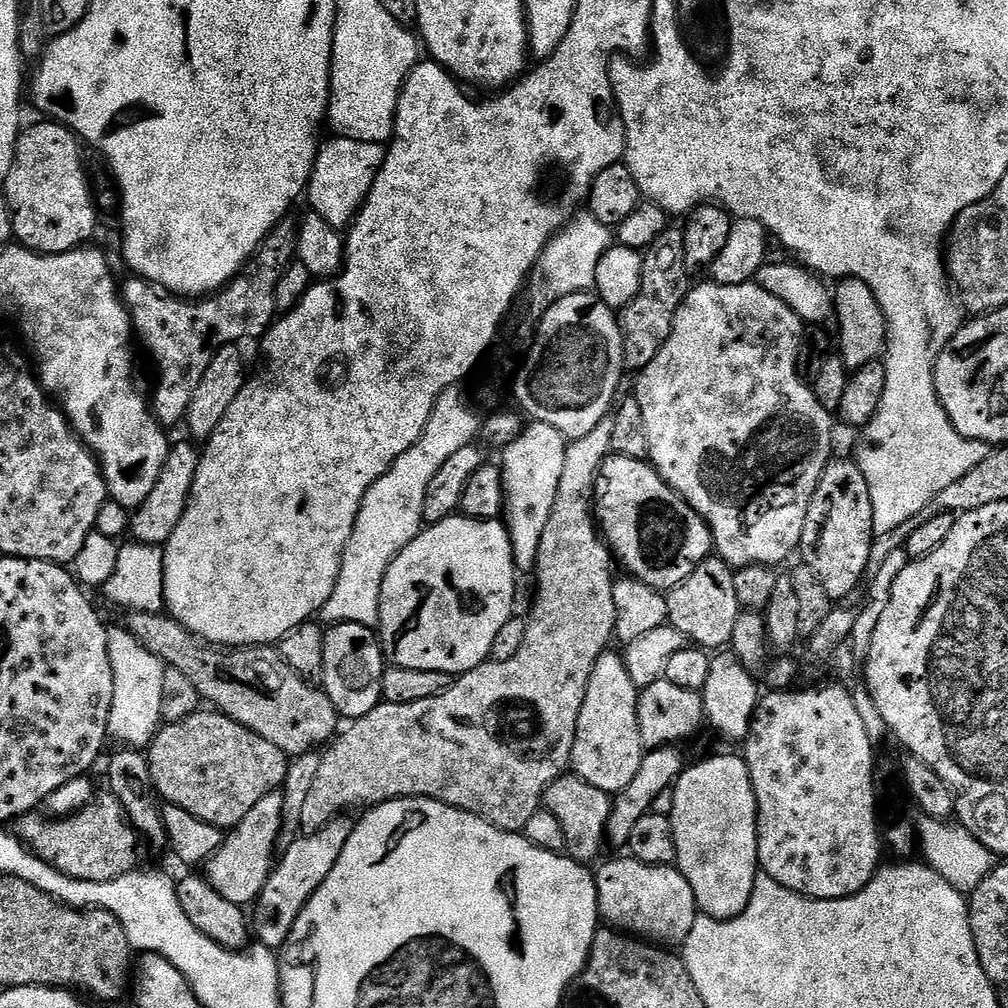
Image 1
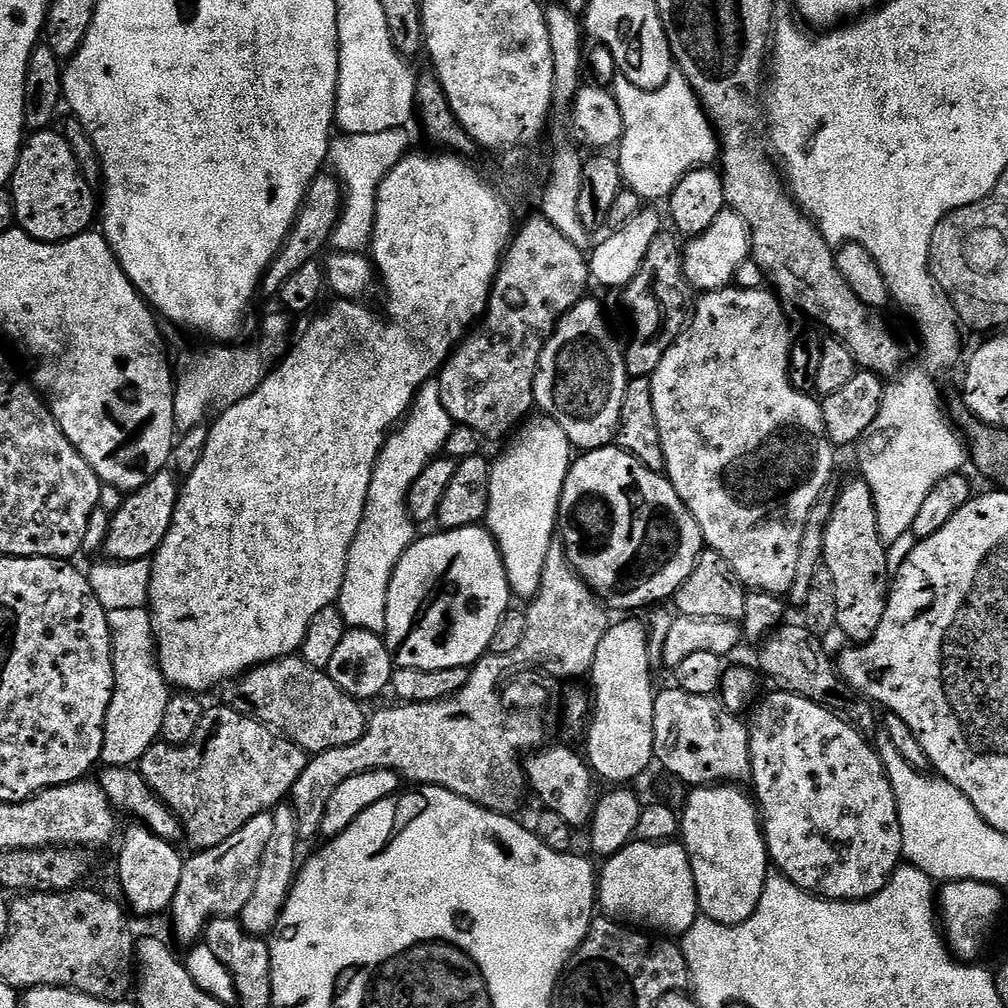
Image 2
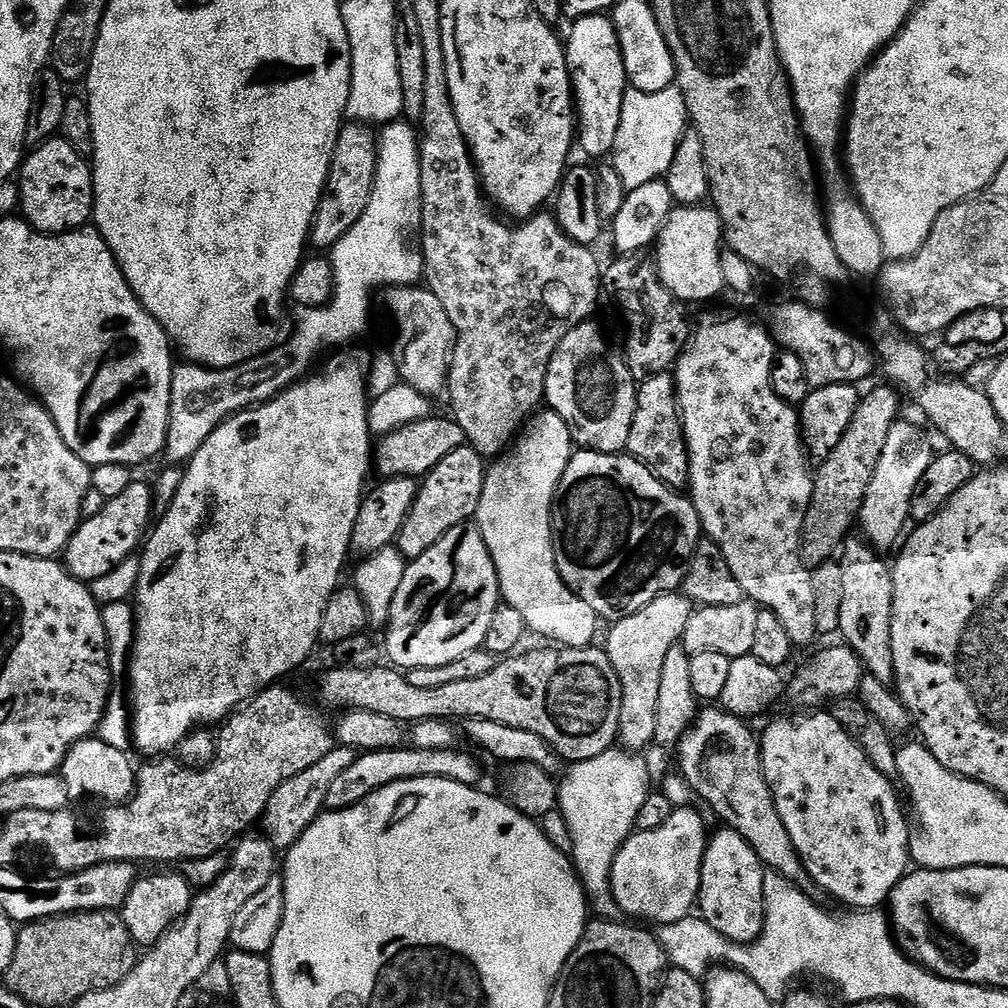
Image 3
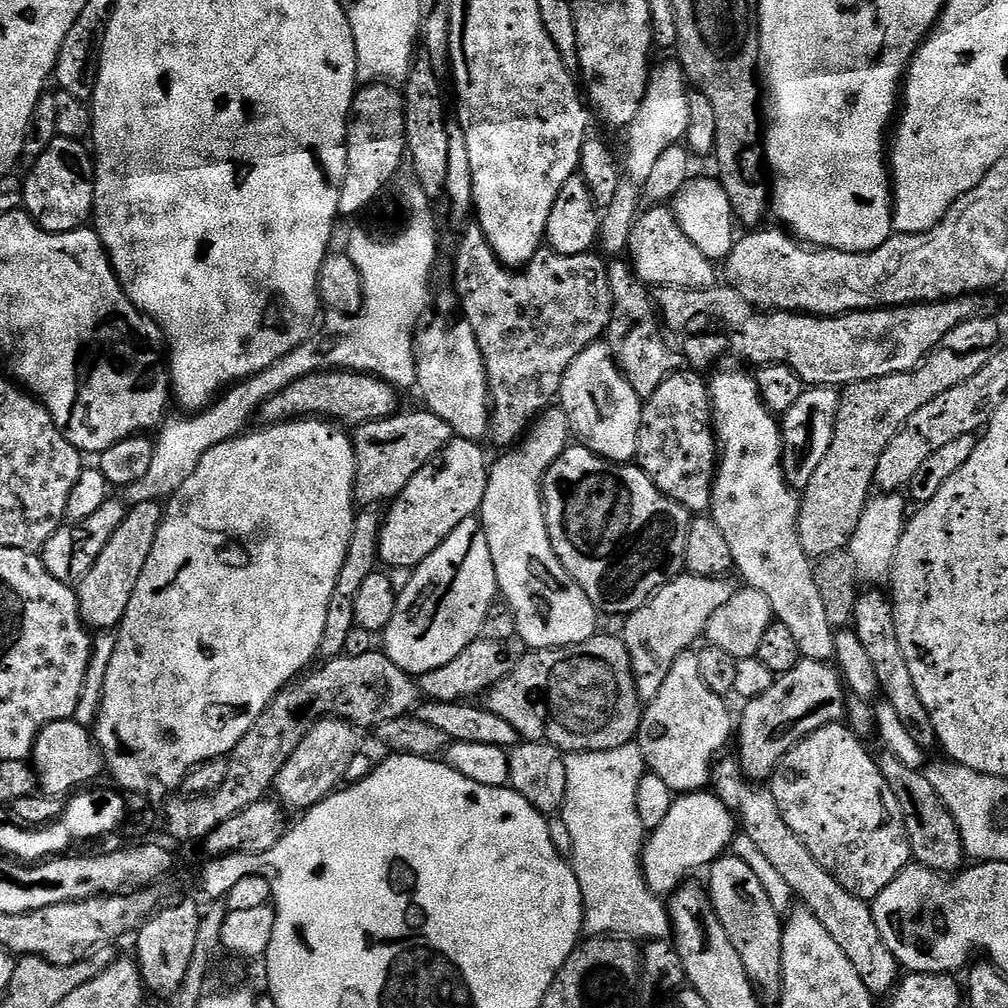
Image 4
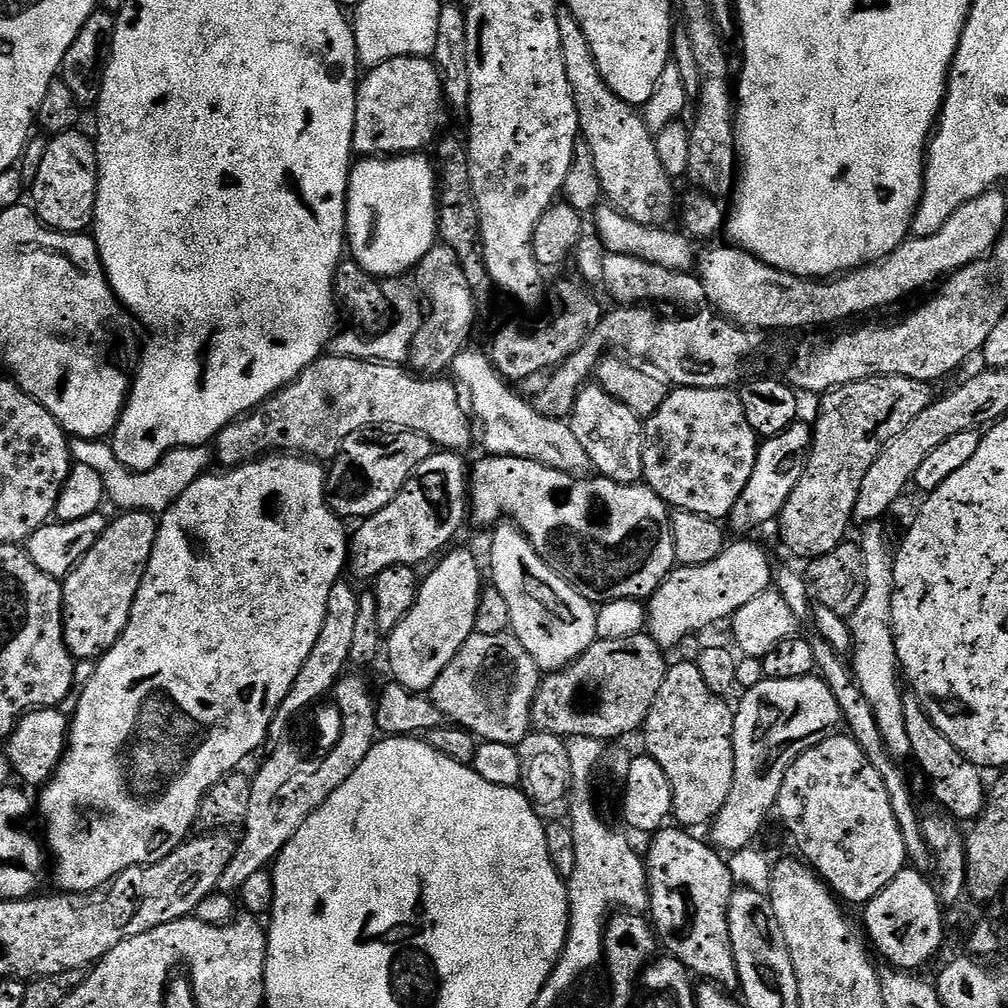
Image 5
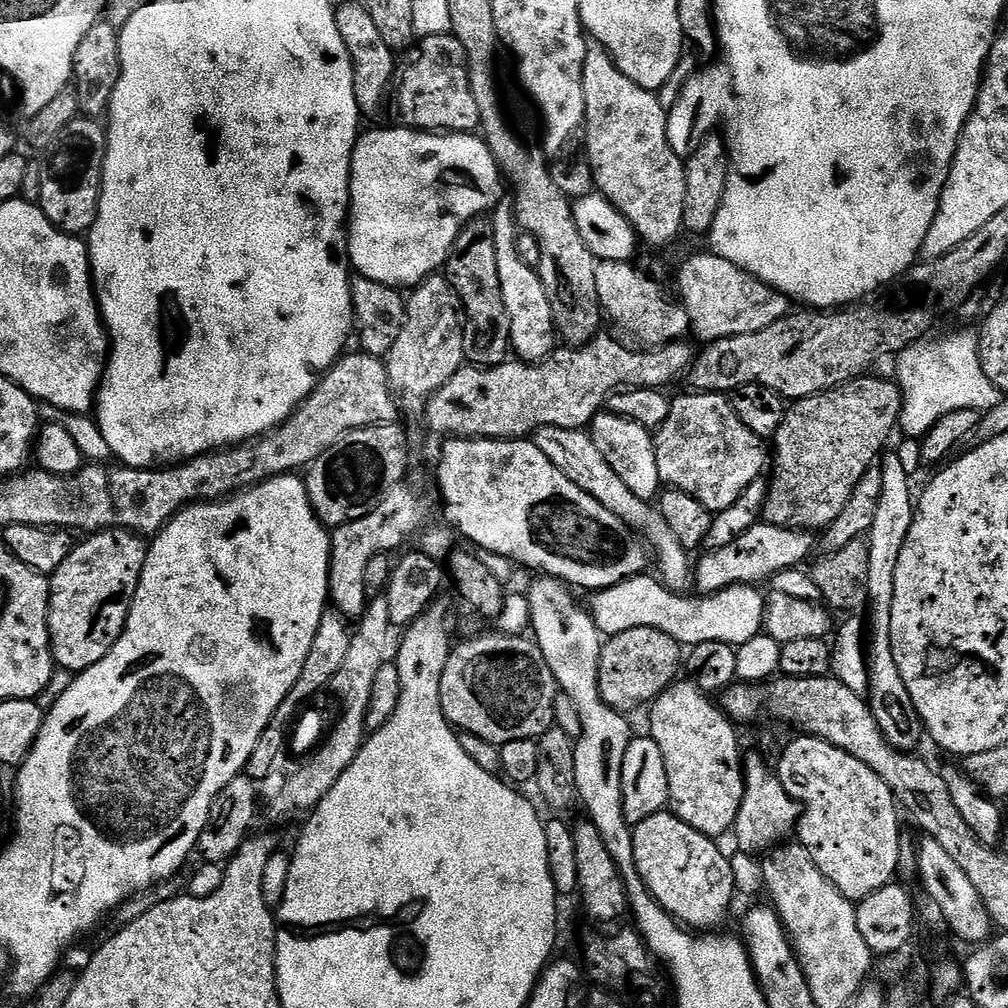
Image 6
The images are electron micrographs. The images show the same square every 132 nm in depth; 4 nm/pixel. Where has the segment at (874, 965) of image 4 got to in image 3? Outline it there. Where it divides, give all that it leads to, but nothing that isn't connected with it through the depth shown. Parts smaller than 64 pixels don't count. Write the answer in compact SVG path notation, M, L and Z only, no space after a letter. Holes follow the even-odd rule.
M719 706L705 708L708 709L705 712L703 709L692 721L691 728L675 749L685 782L712 807L713 814L721 820L719 823L723 827L733 828L746 838L765 869L797 884L803 892L811 893L813 882L800 861L800 855L794 850L786 828L782 826L782 818L778 818L770 786L766 786L757 733L752 733L740 717L731 716Z

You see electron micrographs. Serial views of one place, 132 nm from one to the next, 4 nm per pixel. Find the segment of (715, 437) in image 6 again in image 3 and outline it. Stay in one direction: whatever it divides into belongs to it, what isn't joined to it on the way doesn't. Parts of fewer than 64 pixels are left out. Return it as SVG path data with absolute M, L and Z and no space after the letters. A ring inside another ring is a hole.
M668 372L639 381L626 452L643 462L669 488L680 490L687 485L688 447L684 441L684 426L676 401L676 382Z

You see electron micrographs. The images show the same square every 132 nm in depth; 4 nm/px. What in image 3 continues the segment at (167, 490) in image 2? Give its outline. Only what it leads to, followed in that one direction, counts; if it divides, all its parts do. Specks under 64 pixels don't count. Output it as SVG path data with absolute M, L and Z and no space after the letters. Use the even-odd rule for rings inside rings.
M140 478L133 479L132 484L126 486L125 492L118 494L118 498L106 500L105 506L102 507L102 510L97 515L92 518L81 519L78 530L74 530L74 538L70 538L70 542L64 547L62 563L75 580L91 582L102 578L103 575L109 574L114 570L123 560L137 555L138 549L145 543L153 524L154 497L152 495L152 484L148 482L143 484Z

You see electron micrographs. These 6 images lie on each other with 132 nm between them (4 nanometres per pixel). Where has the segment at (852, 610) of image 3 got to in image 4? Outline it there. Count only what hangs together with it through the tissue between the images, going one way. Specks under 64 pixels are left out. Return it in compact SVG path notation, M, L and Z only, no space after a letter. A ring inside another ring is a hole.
M864 590L856 600L856 609L853 612L851 623L858 634L862 647L871 658L874 670L878 674L880 696L898 713L898 719L906 726L906 731L918 746L925 750L937 747L934 722L930 722L930 714L926 714L926 706L922 698L918 698L916 679L910 674L910 666L906 666L906 658L902 654L902 646L898 642L896 619L892 613L892 606L887 595L880 590Z

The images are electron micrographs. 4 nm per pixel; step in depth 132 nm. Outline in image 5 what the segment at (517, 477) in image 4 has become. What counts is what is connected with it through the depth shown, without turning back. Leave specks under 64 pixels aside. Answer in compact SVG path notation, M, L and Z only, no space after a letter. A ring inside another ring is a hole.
M501 523L493 532L491 583L510 606L511 631L530 650L541 673L567 668L597 640L597 609L536 553L515 524Z

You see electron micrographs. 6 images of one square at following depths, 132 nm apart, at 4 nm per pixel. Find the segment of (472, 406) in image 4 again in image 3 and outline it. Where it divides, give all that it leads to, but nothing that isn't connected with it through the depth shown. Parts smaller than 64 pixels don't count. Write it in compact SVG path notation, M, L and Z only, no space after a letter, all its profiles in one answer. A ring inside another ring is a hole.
M389 286L383 289L384 316L392 323L392 344L400 353L395 353L400 379L414 390L429 398L443 393L448 379L448 362L456 331L446 315L442 302L426 286Z

